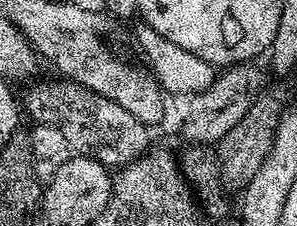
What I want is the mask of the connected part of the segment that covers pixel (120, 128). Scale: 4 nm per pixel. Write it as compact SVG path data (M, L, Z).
M37 80L29 84L25 88L29 89L25 91L24 97L22 93L22 109L27 116L29 113L33 117L33 122L56 125L58 131L66 135L66 143L73 154L98 160L107 167L119 167L129 165L148 152L149 126L140 122L130 111L120 107L116 101L103 98L76 81L57 80Z

